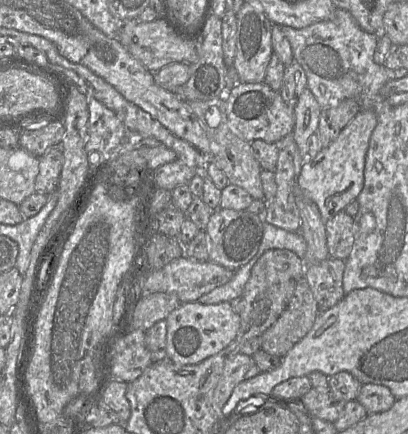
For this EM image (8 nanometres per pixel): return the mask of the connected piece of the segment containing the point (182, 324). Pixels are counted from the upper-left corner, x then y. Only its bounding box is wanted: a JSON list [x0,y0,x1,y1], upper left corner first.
[167,301,240,364]

